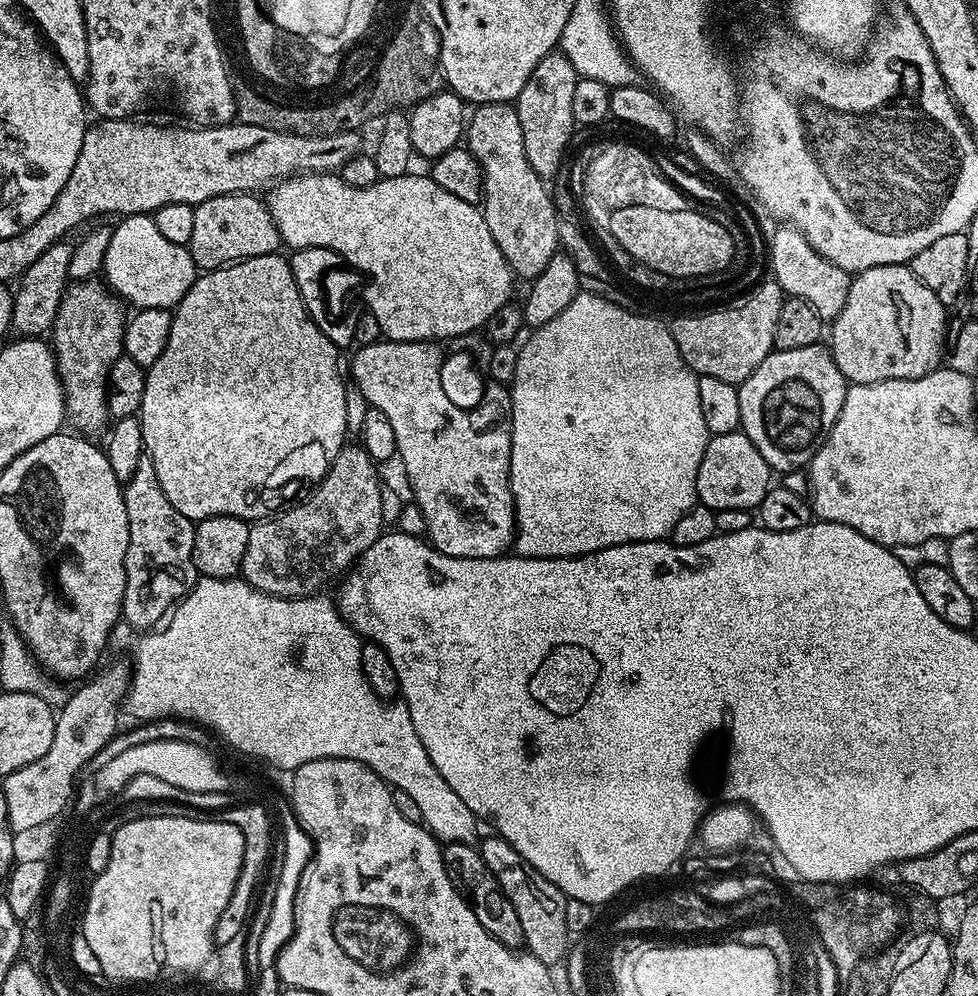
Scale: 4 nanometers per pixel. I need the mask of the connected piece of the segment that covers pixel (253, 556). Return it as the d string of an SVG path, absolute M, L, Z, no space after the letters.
M348 442L341 448L340 452L334 458L334 462L328 467L328 472L324 479L320 481L316 492L307 498L299 501L295 506L269 518L266 520L257 520L248 529L248 537L246 538L246 554L242 554L242 562L240 563L240 576L250 585L260 592L265 592L267 596L282 596L285 598L303 598L324 590L331 580L339 581L359 561L360 555L366 550L370 550L370 546L374 546L374 542L385 531L384 525L384 496L380 493L380 476L376 473L378 468L377 461L370 458L368 451L359 443Z

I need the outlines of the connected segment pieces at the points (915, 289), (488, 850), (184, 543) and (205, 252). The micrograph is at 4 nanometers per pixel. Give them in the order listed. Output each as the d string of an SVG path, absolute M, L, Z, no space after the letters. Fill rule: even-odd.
M903 264L874 266L852 276L846 306L842 306L835 320L831 321L830 336L831 332L830 351L845 380L854 384L873 384L922 378L941 367L946 352L946 306L929 288L918 282L911 267Z
M489 835L489 840L481 839L478 847L486 866L494 870L506 898L514 905L514 911L522 922L522 934L524 935L524 948L531 952L534 958L538 958L546 965L555 966L565 959L570 948L570 937L566 930L566 902L568 897L554 882L542 878L510 842L500 839L499 836Z
M145 455L134 470L134 478L123 485L130 542L126 546L126 590L122 620L132 628L152 630L196 585L198 573L192 561L196 524L186 514L178 514L158 483L154 462Z
M231 192L229 196L210 198L195 205L194 230L186 247L197 269L211 270L237 264L240 260L279 253L282 241L268 205L259 195Z

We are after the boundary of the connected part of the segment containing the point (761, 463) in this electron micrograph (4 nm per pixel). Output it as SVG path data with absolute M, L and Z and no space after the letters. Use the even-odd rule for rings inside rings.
M744 431L718 434L709 439L706 454L702 454L702 466L698 466L696 498L703 507L713 512L722 510L759 509L774 484L772 467L758 454L758 446L750 442Z

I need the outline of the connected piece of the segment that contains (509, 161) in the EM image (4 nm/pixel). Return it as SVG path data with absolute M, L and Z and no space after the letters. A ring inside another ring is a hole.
M511 103L507 104L481 104L475 109L476 112L471 113L470 119L466 124L466 147L475 158L484 174L484 191L482 193L482 211L486 218L486 226L490 226L490 234L494 234L494 242L498 242L498 250L502 250L502 254L506 258L506 262L512 267L513 273L517 277L525 276L528 282L536 279L538 274L542 274L542 270L546 270L546 262L550 262L550 258L558 255L560 248L560 220L554 204L552 203L552 193L549 185L546 183L545 177L539 176L534 170L534 166L530 166L530 158L526 158L526 146L524 145L524 135L522 134L522 122L518 122L518 114L515 107Z

